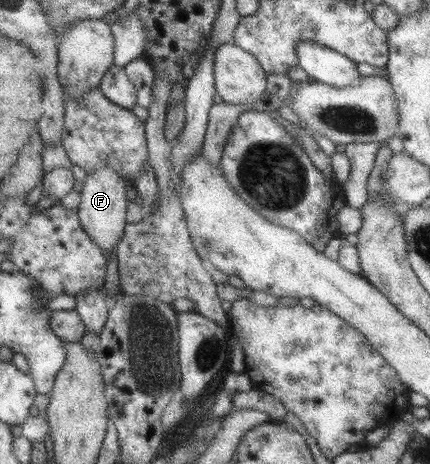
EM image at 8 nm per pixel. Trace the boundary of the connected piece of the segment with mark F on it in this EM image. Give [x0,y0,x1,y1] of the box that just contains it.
[77,166,128,252]

